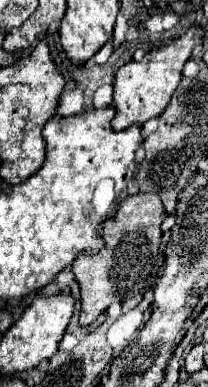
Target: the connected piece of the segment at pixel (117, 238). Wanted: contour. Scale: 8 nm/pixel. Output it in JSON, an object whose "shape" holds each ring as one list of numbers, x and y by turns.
{"shape":[[138,192,120,202,116,214,104,222,102,236,106,246,96,254,78,254,72,272,80,284,82,310,80,326,92,324,108,306,116,300,126,300,134,294,140,294,148,282,148,276,158,260,158,246,162,238,160,224,166,216,166,210,160,202,160,196,152,192]]}

